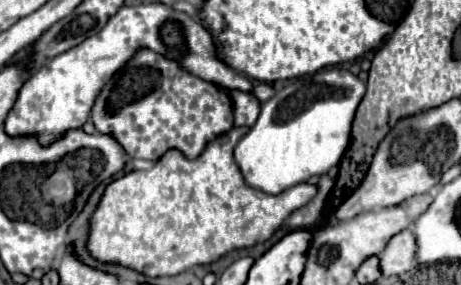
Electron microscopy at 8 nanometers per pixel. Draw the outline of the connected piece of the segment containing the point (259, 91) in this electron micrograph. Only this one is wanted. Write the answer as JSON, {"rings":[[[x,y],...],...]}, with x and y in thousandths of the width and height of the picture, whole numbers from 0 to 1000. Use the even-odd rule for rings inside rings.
{"rings":[[[549,295],[549,316],[544,316],[544,330],[570,365],[570,358],[579,358],[588,337],[594,337],[597,316],[588,309],[586,295]]]}

